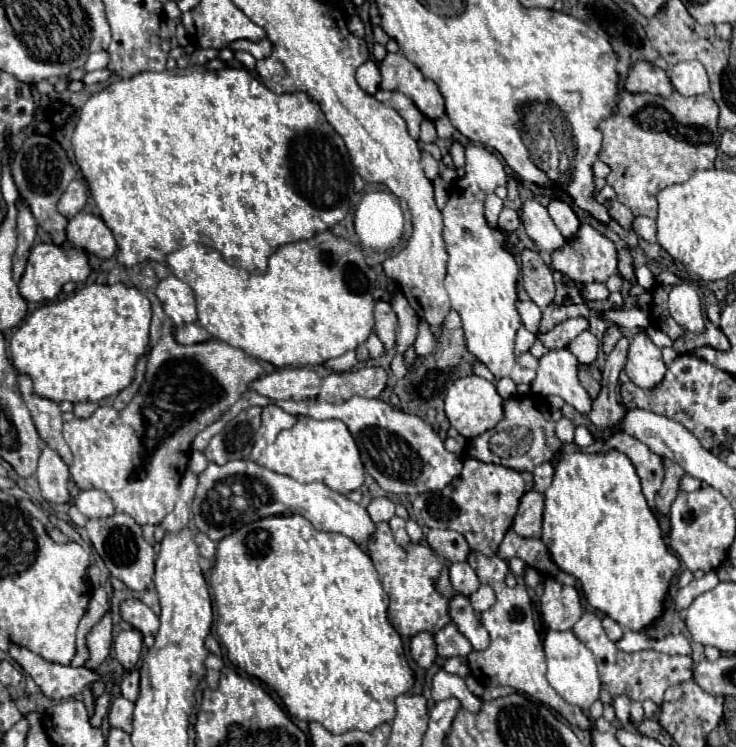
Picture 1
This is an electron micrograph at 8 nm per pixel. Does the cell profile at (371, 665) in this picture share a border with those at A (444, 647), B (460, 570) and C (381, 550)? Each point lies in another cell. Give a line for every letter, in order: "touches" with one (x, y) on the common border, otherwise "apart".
A: apart
B: apart
C: touches (385, 593)

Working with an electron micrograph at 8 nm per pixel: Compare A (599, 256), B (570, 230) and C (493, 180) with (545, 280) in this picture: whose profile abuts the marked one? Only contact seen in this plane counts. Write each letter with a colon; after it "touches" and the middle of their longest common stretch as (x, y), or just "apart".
A: touches (551, 266)
B: apart
C: touches (520, 271)

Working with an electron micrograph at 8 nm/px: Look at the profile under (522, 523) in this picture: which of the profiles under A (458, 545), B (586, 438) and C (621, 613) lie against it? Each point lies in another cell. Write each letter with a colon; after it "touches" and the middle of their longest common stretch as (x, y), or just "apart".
A: apart
B: apart
C: touches (542, 516)

